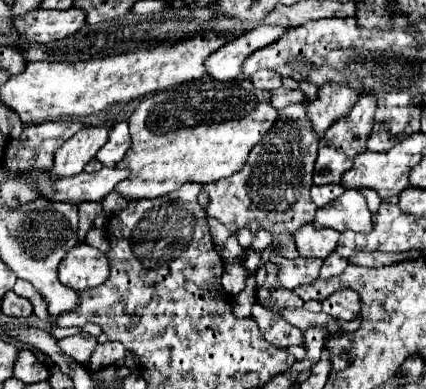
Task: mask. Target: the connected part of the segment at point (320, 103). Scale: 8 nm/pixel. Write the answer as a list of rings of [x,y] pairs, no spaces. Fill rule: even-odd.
[[[337,83],[323,85],[319,89],[319,97],[307,103],[307,113],[311,117],[311,123],[315,123],[315,131],[323,137],[325,129],[339,117],[345,117],[357,99],[359,91],[349,89],[347,85],[337,85]]]

